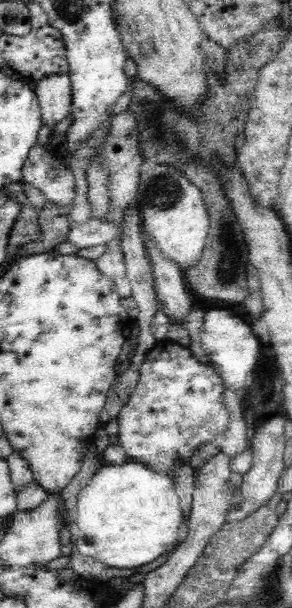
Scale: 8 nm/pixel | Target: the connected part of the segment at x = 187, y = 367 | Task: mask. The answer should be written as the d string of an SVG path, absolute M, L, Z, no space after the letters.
M167 339L158 341L153 350L145 354L145 362L141 364L141 378L139 378L137 390L131 394L131 398L129 398L129 402L125 404L125 408L119 412L119 444L125 449L126 455L131 456L131 459L137 462L143 462L143 464L148 465L149 468L157 472L169 474L183 463L189 463L188 460L193 454L193 450L199 448L201 444L205 444L206 442L211 443L215 441L221 433L227 432L228 426L232 424L232 412L225 409L225 405L223 405L223 383L225 382L219 373L219 370L217 370L214 365L199 363L188 347Z

